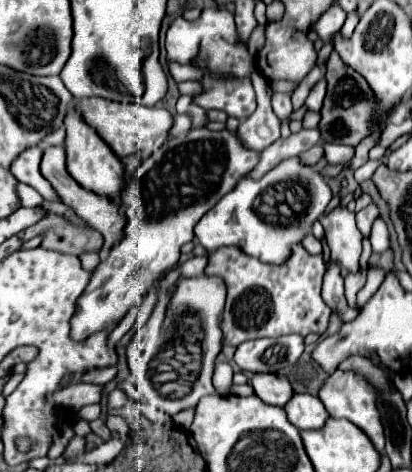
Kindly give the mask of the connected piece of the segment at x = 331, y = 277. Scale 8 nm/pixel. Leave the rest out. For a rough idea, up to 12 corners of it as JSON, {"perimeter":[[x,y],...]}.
{"perimeter":[[330,261],[324,275],[322,299],[346,323],[358,311],[344,297],[340,267]]}

